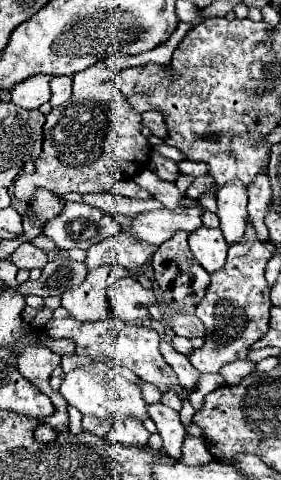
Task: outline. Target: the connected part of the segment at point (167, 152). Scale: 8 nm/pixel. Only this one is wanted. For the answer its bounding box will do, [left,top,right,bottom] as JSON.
[153,144,185,163]

